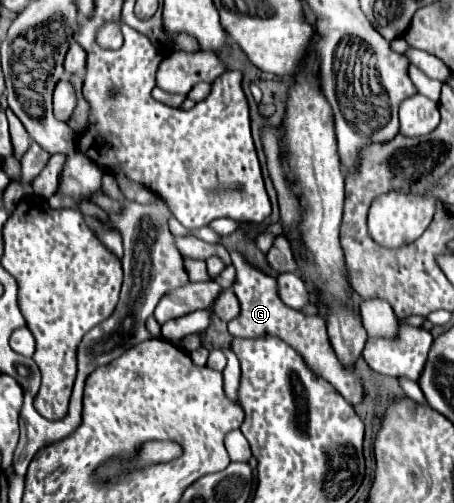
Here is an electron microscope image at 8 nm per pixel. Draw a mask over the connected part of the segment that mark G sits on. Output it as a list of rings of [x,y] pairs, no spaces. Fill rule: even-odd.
[[[238,250],[230,252],[232,264],[236,266],[236,282],[232,286],[234,294],[240,300],[240,316],[228,324],[228,332],[234,338],[262,338],[262,336],[276,336],[284,340],[288,346],[292,346],[304,362],[314,370],[314,374],[328,380],[352,406],[358,406],[364,402],[364,384],[356,370],[352,366],[342,366],[338,362],[338,356],[334,354],[334,348],[328,342],[326,334],[326,322],[322,316],[308,316],[294,308],[288,308],[278,298],[278,284],[276,278],[268,276],[254,264],[250,264]]]

